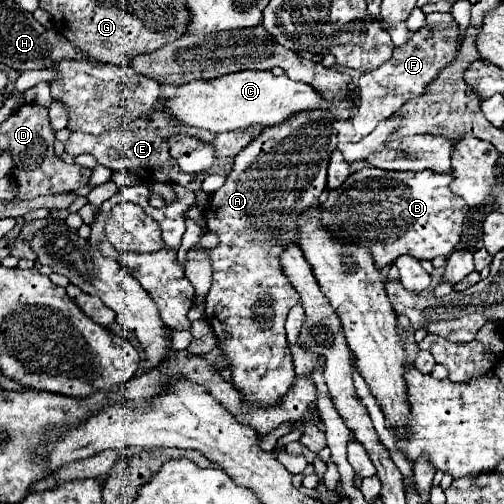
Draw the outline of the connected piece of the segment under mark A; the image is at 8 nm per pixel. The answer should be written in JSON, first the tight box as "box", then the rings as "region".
{"box":[206,107,338,405],"region":[[[320,107],[316,113],[298,113],[292,117],[292,121],[284,121],[284,125],[262,129],[262,133],[238,153],[226,183],[206,205],[208,229],[220,237],[220,245],[210,255],[214,279],[210,293],[206,295],[206,321],[214,329],[218,345],[232,365],[232,383],[240,393],[244,393],[244,397],[248,397],[248,401],[258,405],[276,405],[276,401],[288,393],[296,379],[284,323],[288,311],[300,303],[300,295],[284,277],[278,255],[286,245],[294,243],[298,215],[314,205],[326,189],[328,157],[336,149],[336,135],[338,133],[324,107]]]}

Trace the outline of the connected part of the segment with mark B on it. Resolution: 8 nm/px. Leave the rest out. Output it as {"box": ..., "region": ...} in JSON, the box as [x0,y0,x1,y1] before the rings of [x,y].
{"box":[322,167,468,269],"region":[[[364,167],[354,171],[340,189],[326,193],[322,199],[322,223],[340,241],[368,247],[378,269],[392,265],[400,255],[412,255],[420,261],[432,261],[438,255],[446,257],[456,249],[468,213],[468,203],[450,191],[450,183],[450,173],[382,171]]]}

